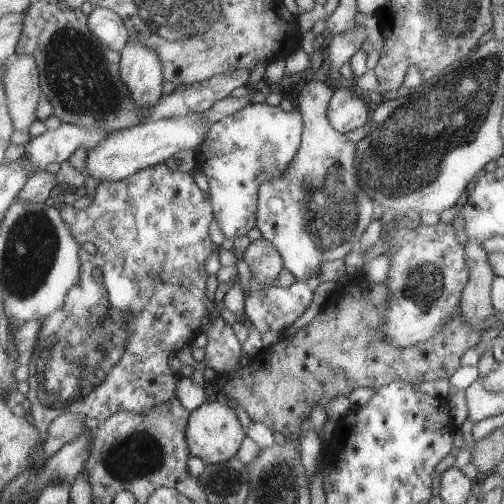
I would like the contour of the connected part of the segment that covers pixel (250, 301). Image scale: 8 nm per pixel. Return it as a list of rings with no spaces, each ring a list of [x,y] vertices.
[[[296,280],[290,287],[263,287],[262,290],[256,290],[253,286],[246,295],[246,312],[249,320],[261,333],[267,330],[275,330],[281,333],[295,324],[306,312],[308,306],[312,303],[315,286],[307,284],[307,281]]]

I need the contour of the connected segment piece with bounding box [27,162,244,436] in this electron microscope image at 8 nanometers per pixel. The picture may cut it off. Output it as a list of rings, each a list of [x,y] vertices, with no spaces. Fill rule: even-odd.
[[[166,162],[152,167],[140,170],[126,179],[120,181],[103,181],[96,189],[96,194],[93,202],[84,208],[80,208],[77,204],[71,204],[71,201],[65,200],[61,205],[61,212],[66,223],[70,226],[73,236],[78,240],[80,244],[80,279],[77,284],[71,287],[71,290],[66,296],[66,302],[63,308],[50,314],[46,318],[44,328],[40,332],[36,352],[34,358],[29,364],[30,374],[27,379],[30,390],[27,395],[28,405],[30,412],[33,414],[33,423],[40,429],[41,434],[46,436],[48,434],[48,428],[51,428],[51,424],[63,416],[63,413],[71,412],[80,415],[85,415],[87,418],[96,418],[100,424],[109,420],[113,414],[117,411],[133,411],[134,413],[146,413],[154,406],[163,404],[165,401],[170,401],[173,397],[176,397],[176,390],[178,380],[181,378],[178,373],[171,370],[169,366],[169,358],[171,354],[175,355],[181,348],[187,348],[191,345],[191,342],[203,332],[203,322],[207,316],[211,316],[212,319],[206,330],[205,336],[207,343],[204,348],[203,361],[205,365],[213,370],[215,376],[217,375],[227,378],[233,375],[241,368],[239,362],[243,358],[244,351],[241,349],[241,342],[233,330],[233,326],[223,320],[223,316],[219,313],[221,304],[207,305],[207,280],[209,280],[209,274],[207,274],[207,260],[211,254],[221,252],[223,248],[220,245],[215,244],[211,240],[211,234],[209,234],[209,226],[214,219],[214,207],[211,202],[209,194],[205,193],[195,182],[195,178],[191,173],[177,172],[173,170]],[[117,270],[123,270],[125,280],[131,280],[131,282],[125,282],[125,284],[135,284],[135,292],[127,292],[127,296],[119,296],[119,292],[111,292],[111,284],[107,284],[107,272],[115,274]]]

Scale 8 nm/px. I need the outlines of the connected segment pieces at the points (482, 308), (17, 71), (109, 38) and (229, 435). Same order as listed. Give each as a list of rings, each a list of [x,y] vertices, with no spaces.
[[[479,239],[466,240],[466,256],[471,278],[462,296],[461,312],[474,325],[486,321],[496,310],[492,301],[496,274],[488,261],[489,255]]]
[[[19,55],[18,59],[6,68],[8,107],[14,118],[17,130],[29,133],[31,124],[38,118],[38,106],[42,102],[43,84],[35,55]]]
[[[94,7],[88,18],[89,28],[109,48],[123,54],[130,39],[130,32],[125,21],[107,7]]]
[[[205,401],[192,412],[187,427],[187,436],[193,456],[201,458],[205,464],[217,465],[235,458],[248,433],[245,434],[241,420],[227,403]]]

